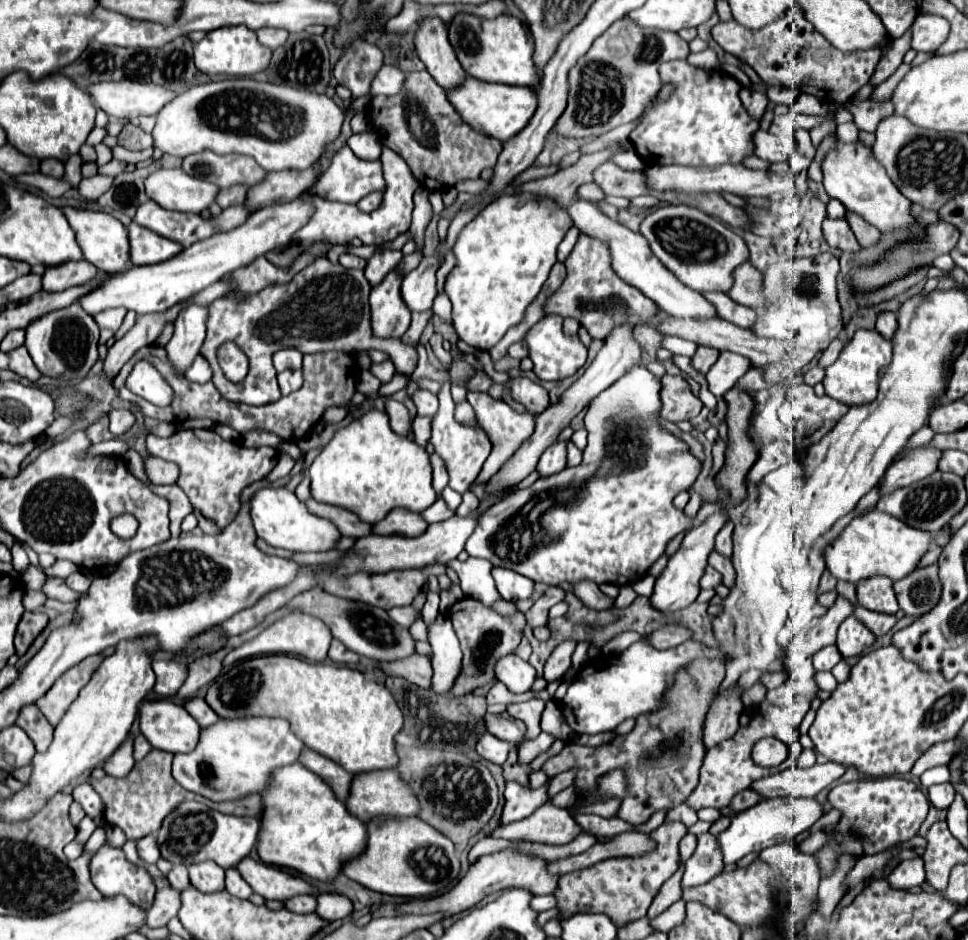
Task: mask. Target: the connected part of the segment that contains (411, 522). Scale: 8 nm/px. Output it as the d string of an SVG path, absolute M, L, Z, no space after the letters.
M392 509L380 523L374 525L374 533L380 535L404 535L404 537L416 537L426 531L428 523L418 515L410 513L406 509Z

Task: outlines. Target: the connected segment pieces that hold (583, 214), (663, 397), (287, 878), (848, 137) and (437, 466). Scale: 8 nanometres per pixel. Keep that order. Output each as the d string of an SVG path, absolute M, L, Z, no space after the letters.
M578 199L568 207L568 213L574 221L574 227L580 229L580 233L586 233L592 239L598 239L602 243L606 243L610 259L612 259L612 269L614 273L626 281L628 285L636 287L638 291L642 291L648 299L652 299L664 313L674 315L674 317L712 317L716 315L714 305L710 305L698 291L686 289L686 285L682 285L652 253L650 247L646 245L646 239L640 233L630 231L628 227L624 227L618 221L612 221L606 213L602 213L602 209L592 203L592 201L584 201Z
M664 375L660 389L660 417L672 423L688 421L702 409L702 401L690 391L690 385L680 375Z
M244 857L236 865L242 879L252 887L254 893L262 895L264 899L278 899L284 901L290 895L298 893L316 893L312 885L308 885L300 875L292 875L290 871L284 871L280 867L270 867L262 861L254 861L252 857Z
M854 123L838 125L836 137L838 137L838 141L842 141L842 143L858 143L858 127L856 127Z
M432 455L430 461L432 461L432 469L434 469L434 489L440 495L442 489L448 485L448 469L446 469L444 459L438 455Z

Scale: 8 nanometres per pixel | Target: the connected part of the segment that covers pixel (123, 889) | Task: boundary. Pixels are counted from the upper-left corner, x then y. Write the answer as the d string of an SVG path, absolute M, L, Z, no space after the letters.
M104 845L98 853L94 853L90 873L92 883L104 897L124 895L132 905L138 905L144 911L150 909L156 885L142 867L136 867L126 859L122 849Z

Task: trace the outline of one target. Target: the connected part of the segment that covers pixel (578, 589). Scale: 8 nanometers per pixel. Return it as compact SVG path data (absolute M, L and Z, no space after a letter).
M576 581L572 583L572 589L574 589L574 595L588 607L592 609L610 609L614 605L614 599L606 597L600 587L594 583L594 581Z

